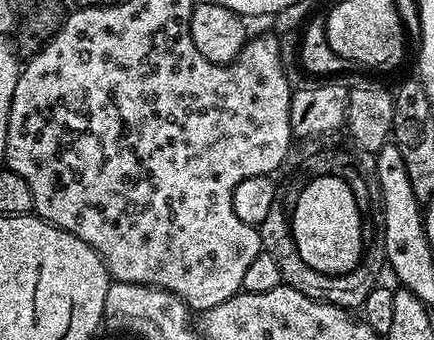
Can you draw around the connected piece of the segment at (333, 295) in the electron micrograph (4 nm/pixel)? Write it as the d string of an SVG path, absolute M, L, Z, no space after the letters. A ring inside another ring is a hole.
M273 206L271 211L266 214L263 223L257 227L260 235L262 252L271 255L271 259L278 265L279 275L282 284L291 287L292 290L299 291L301 295L309 299L315 299L317 302L326 302L328 305L339 306L346 311L357 311L371 291L378 288L378 279L385 271L387 265L386 247L383 243L373 243L366 246L362 254L360 265L357 265L347 273L340 273L338 276L328 276L326 273L317 272L313 267L308 267L307 263L299 256L292 230L290 216L281 210L280 206Z

